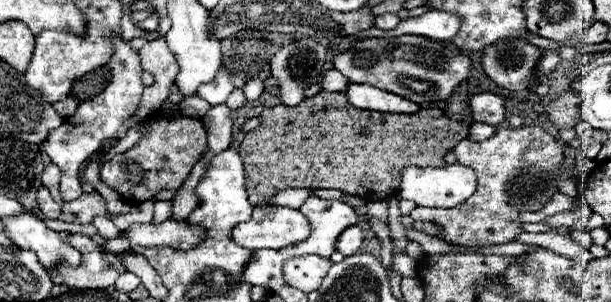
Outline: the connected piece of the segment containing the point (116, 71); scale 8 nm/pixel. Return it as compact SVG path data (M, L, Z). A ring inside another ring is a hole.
M113 34L113 56L107 64L109 70L109 82L105 86L105 90L101 94L97 94L91 100L85 100L79 104L77 112L69 118L65 118L65 122L51 130L47 134L47 138L43 140L43 144L39 146L39 150L43 154L47 154L51 158L51 162L55 166L59 166L61 170L61 198L65 202L75 200L83 194L83 180L81 180L81 170L85 166L85 162L97 154L103 148L105 140L121 140L127 134L127 126L125 120L133 118L139 102L141 102L141 94L143 94L143 80L141 80L141 64L139 64L139 52L131 46L131 42L123 40L119 34Z

